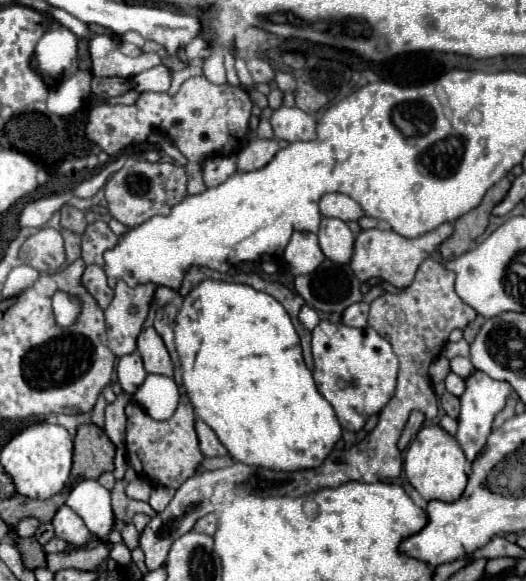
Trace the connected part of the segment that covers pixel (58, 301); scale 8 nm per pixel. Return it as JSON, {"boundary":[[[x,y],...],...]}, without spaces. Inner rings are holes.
{"boundary":[[[56,292],[52,296],[52,306],[58,326],[70,326],[76,320],[76,314],[80,314],[80,304],[76,302],[76,298],[64,292]]]}

